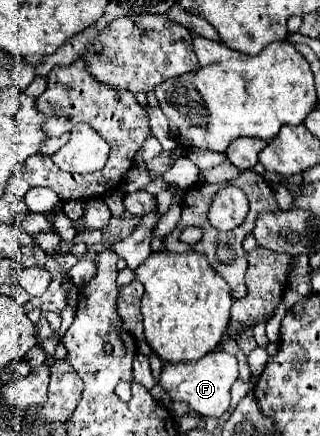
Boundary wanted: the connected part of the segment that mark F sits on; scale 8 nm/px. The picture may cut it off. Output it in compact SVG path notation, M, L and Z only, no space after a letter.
M215 349L199 361L165 363L159 385L169 391L173 401L187 403L201 417L221 417L229 409L229 389L237 381L237 359L223 349Z

